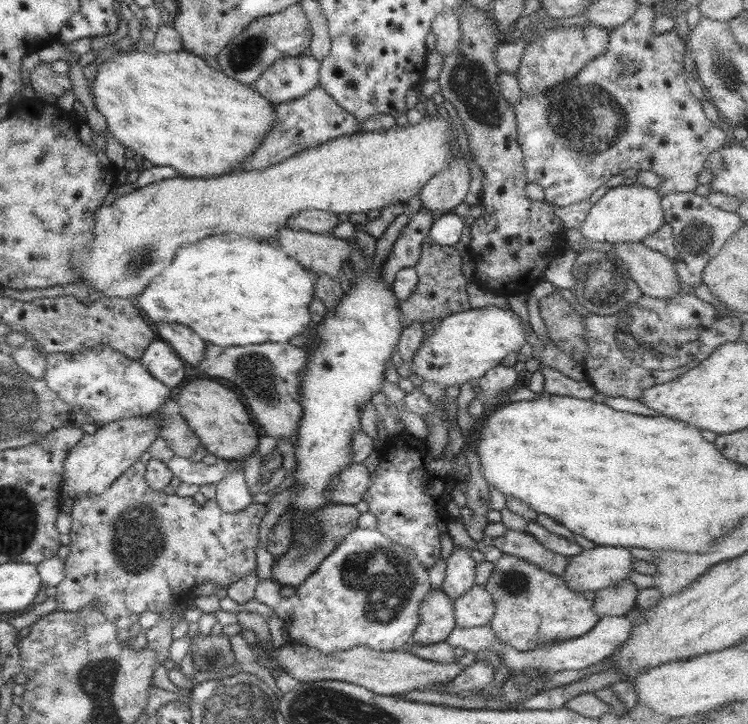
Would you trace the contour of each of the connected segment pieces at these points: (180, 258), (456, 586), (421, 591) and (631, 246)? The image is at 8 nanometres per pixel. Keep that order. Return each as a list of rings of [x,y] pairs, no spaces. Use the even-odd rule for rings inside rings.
[[[222,234],[180,248],[170,266],[137,296],[137,305],[151,324],[178,322],[190,326],[202,340],[216,346],[246,346],[262,342],[287,344],[294,336],[301,335],[308,330],[308,306],[315,297],[314,280],[310,274],[290,260],[280,248],[242,238],[238,234]]]
[[[462,546],[454,548],[447,559],[446,576],[441,590],[452,600],[462,596],[475,585],[477,562]]]
[[[357,527],[343,538],[334,552],[324,558],[321,565],[310,574],[290,597],[280,594],[281,586],[272,579],[260,581],[255,588],[258,602],[274,609],[284,620],[290,641],[318,649],[324,654],[334,654],[354,646],[367,646],[377,651],[400,651],[406,642],[411,642],[421,619],[418,609],[431,591],[428,569],[418,560],[416,553],[408,547],[392,542],[377,528]]]
[[[644,242],[613,243],[608,254],[627,268],[644,296],[670,298],[681,291],[672,261]]]

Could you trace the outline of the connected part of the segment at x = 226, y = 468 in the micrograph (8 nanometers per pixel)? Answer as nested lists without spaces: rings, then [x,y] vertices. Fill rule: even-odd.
[[[174,455],[165,464],[172,471],[172,475],[179,478],[183,484],[202,486],[216,484],[218,480],[224,478],[232,470],[244,470],[245,461],[218,459],[216,465],[206,466],[202,462],[195,464],[190,462],[188,458]]]

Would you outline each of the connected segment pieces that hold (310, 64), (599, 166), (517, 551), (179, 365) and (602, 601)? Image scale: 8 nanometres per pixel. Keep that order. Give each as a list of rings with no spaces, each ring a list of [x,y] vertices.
[[[314,57],[279,58],[252,84],[272,103],[290,102],[319,86],[321,61]]]
[[[640,6],[626,22],[609,30],[607,51],[593,58],[571,79],[534,96],[521,92],[514,108],[517,142],[523,152],[526,180],[544,188],[546,202],[561,207],[589,199],[596,188],[628,168],[658,174],[662,182],[656,189],[662,197],[694,191],[710,154],[728,144],[723,127],[704,114],[701,100],[686,85],[682,60],[685,41],[674,30],[654,34],[654,11],[653,7]]]
[[[507,530],[502,536],[493,539],[493,545],[502,553],[512,554],[526,562],[534,563],[554,575],[561,575],[564,572],[569,559],[544,548],[526,531]]]
[[[157,339],[145,350],[139,359],[141,366],[159,382],[173,389],[187,381],[184,362],[167,343]]]
[[[622,579],[618,584],[595,592],[594,612],[601,619],[604,616],[627,616],[630,608],[637,608],[636,585],[630,579]]]

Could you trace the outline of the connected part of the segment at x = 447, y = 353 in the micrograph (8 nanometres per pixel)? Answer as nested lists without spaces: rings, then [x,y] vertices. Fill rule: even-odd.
[[[484,306],[463,310],[439,320],[440,326],[425,338],[407,364],[424,383],[438,383],[448,389],[478,380],[526,343],[526,330],[518,315],[509,308]]]

